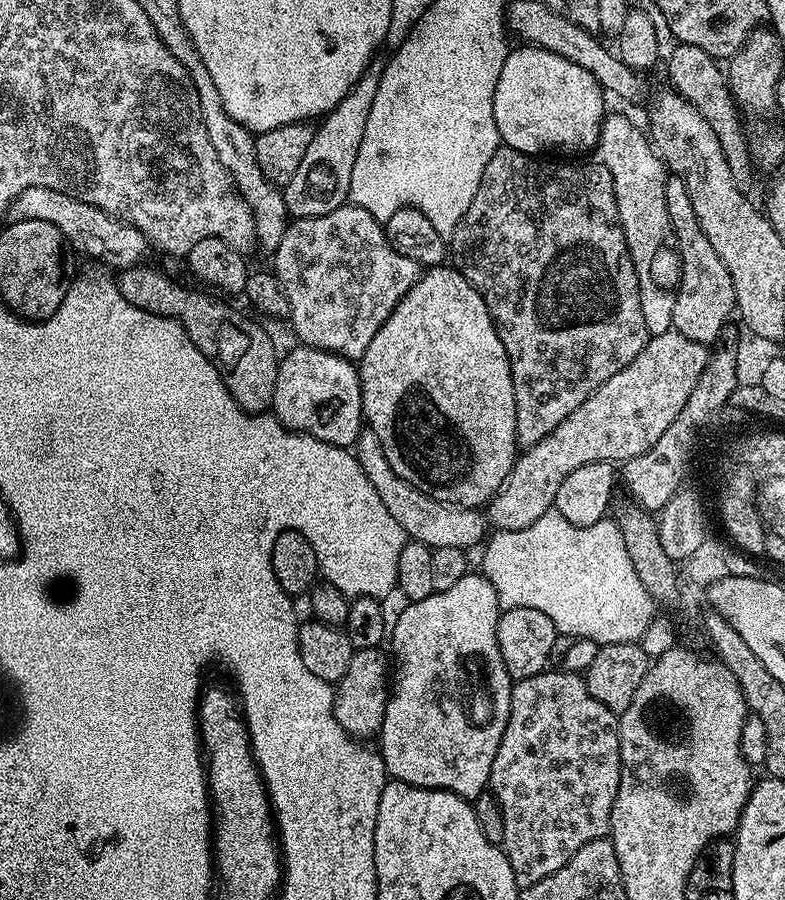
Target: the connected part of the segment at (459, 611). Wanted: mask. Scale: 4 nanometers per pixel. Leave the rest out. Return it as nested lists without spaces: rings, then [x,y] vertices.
[[[469,574],[450,586],[450,590],[434,591],[426,598],[411,601],[399,615],[390,637],[394,679],[378,733],[378,751],[391,779],[419,788],[453,792],[469,802],[489,787],[494,754],[498,754],[498,742],[502,742],[510,718],[514,683],[502,662],[502,650],[498,650],[496,631],[501,611],[498,594],[488,579],[482,574]]]

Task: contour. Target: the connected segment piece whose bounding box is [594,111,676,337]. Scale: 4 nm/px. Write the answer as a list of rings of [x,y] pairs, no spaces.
[[[609,111],[600,127],[600,140],[594,149],[599,163],[610,170],[614,178],[614,198],[618,202],[618,218],[626,234],[626,246],[638,274],[642,318],[646,318],[649,337],[673,331],[672,315],[676,293],[674,284],[660,276],[663,268],[673,267],[674,260],[660,252],[673,239],[670,214],[666,210],[666,182],[670,175],[651,139],[631,120],[620,112]]]

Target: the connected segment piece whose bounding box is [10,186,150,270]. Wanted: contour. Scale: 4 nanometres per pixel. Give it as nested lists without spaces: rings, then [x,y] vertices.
[[[30,186],[22,190],[22,194],[18,194],[18,198],[12,203],[10,212],[17,220],[42,219],[50,222],[61,232],[69,249],[72,247],[84,256],[105,260],[115,270],[137,267],[143,261],[140,259],[150,252],[147,238],[132,224],[98,210],[98,206],[90,206],[78,198],[70,198],[70,194],[62,194],[46,186]]]

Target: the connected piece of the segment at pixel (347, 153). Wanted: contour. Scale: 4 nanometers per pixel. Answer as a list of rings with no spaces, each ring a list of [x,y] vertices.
[[[373,62],[368,71],[338,106],[319,121],[314,142],[310,142],[306,154],[302,157],[294,178],[283,185],[282,191],[289,217],[301,220],[330,214],[330,210],[338,210],[349,203],[350,178],[354,174],[354,162],[358,162],[358,150],[366,130],[366,122],[370,118],[370,110],[374,106],[374,94],[378,94],[378,82],[384,75],[384,64]]]

